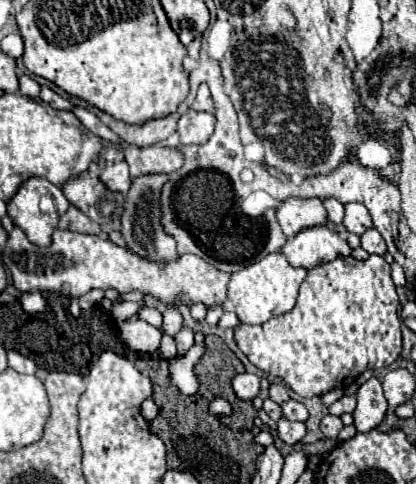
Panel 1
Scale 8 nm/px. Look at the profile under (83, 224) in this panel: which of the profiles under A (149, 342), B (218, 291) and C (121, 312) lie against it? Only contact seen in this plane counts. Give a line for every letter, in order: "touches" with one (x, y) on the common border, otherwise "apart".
A: apart
B: touches (78, 231)
C: apart

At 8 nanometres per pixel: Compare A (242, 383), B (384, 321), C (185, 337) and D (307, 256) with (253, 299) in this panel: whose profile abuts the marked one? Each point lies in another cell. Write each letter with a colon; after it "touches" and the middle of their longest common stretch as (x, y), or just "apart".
A: apart
B: touches (280, 313)
C: apart
D: touches (290, 263)

